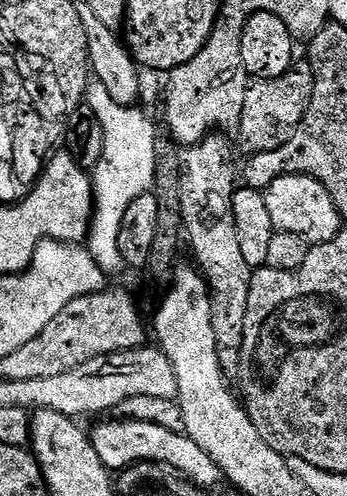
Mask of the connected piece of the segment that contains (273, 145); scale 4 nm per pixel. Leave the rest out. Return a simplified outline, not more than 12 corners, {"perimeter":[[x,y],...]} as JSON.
{"perimeter":[[309,64],[255,80],[236,132],[251,154],[288,143],[314,90]]}

